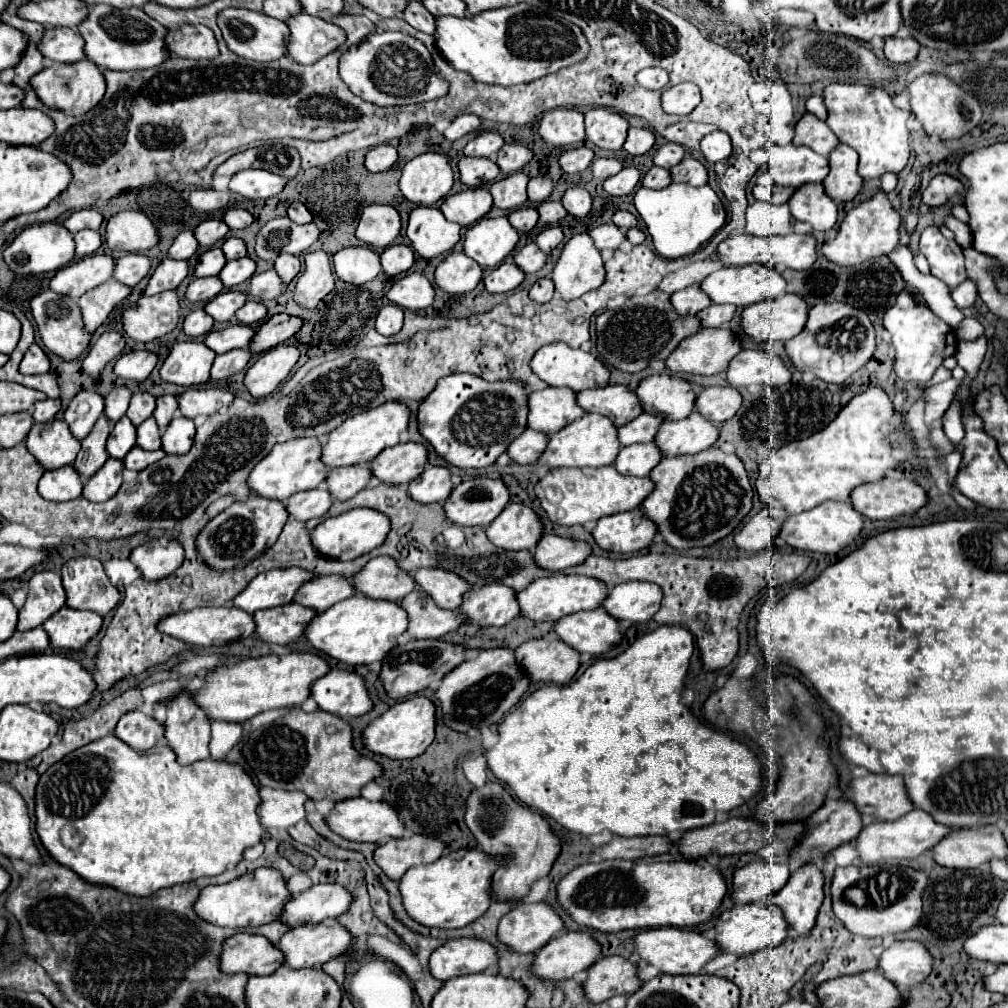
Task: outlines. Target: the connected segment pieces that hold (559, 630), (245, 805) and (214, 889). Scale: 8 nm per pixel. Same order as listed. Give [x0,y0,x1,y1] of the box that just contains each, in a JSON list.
[[553,607,621,655],[35,735,265,897],[193,867,291,929]]

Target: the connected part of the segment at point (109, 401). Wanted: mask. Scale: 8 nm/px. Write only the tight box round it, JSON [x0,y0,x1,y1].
[105,387,131,423]

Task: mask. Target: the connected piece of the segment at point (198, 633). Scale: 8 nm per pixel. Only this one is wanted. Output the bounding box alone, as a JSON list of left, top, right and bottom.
[157,607,255,647]

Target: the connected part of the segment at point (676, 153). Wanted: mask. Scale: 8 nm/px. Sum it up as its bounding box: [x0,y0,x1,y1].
[653,143,685,169]

